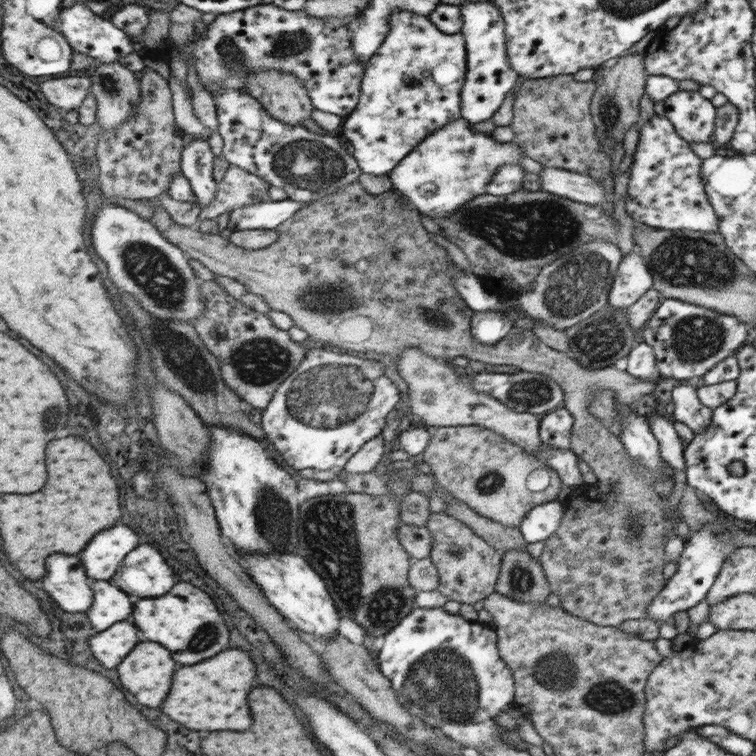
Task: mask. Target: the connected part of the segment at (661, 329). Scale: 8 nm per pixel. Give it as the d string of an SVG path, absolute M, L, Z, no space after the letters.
M663 299L652 314L652 318L642 328L642 342L654 348L657 368L661 377L677 380L692 380L694 376L706 376L711 369L724 358L735 354L747 344L752 330L747 323L739 322L732 314L720 314L719 311L700 306L697 303L684 302L682 299Z

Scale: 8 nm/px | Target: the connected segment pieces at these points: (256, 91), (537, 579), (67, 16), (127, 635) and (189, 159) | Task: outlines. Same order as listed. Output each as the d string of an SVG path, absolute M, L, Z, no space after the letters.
M264 70L258 74L246 74L246 92L252 95L265 109L270 116L290 126L301 126L304 120L312 117L312 105L310 93L304 86L302 80L298 80L294 74L278 72L278 70Z
M510 549L504 552L503 572L500 573L496 593L507 595L516 601L524 601L524 603L544 603L551 593L551 587L539 559L532 558L527 550Z
M76 2L69 8L63 8L63 13L52 24L56 30L63 31L72 43L73 50L92 56L102 63L118 62L122 56L130 56L136 52L132 36L122 30L116 23L98 15L86 3Z
M120 622L120 626L112 626L112 630L106 630L92 638L92 646L96 656L106 664L106 668L120 666L138 644L146 642L148 636L132 624L132 622Z
M192 139L184 145L182 174L190 181L194 201L202 207L212 203L218 192L212 177L215 158L207 139Z

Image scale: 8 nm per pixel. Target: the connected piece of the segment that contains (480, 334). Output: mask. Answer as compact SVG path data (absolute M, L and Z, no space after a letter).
M476 312L472 318L472 333L481 343L500 342L510 330L513 322L502 312Z

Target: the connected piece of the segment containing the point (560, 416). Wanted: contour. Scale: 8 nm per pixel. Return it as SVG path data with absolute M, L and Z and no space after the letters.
M553 409L539 422L539 435L543 444L556 450L571 450L570 436L574 418L568 409Z

